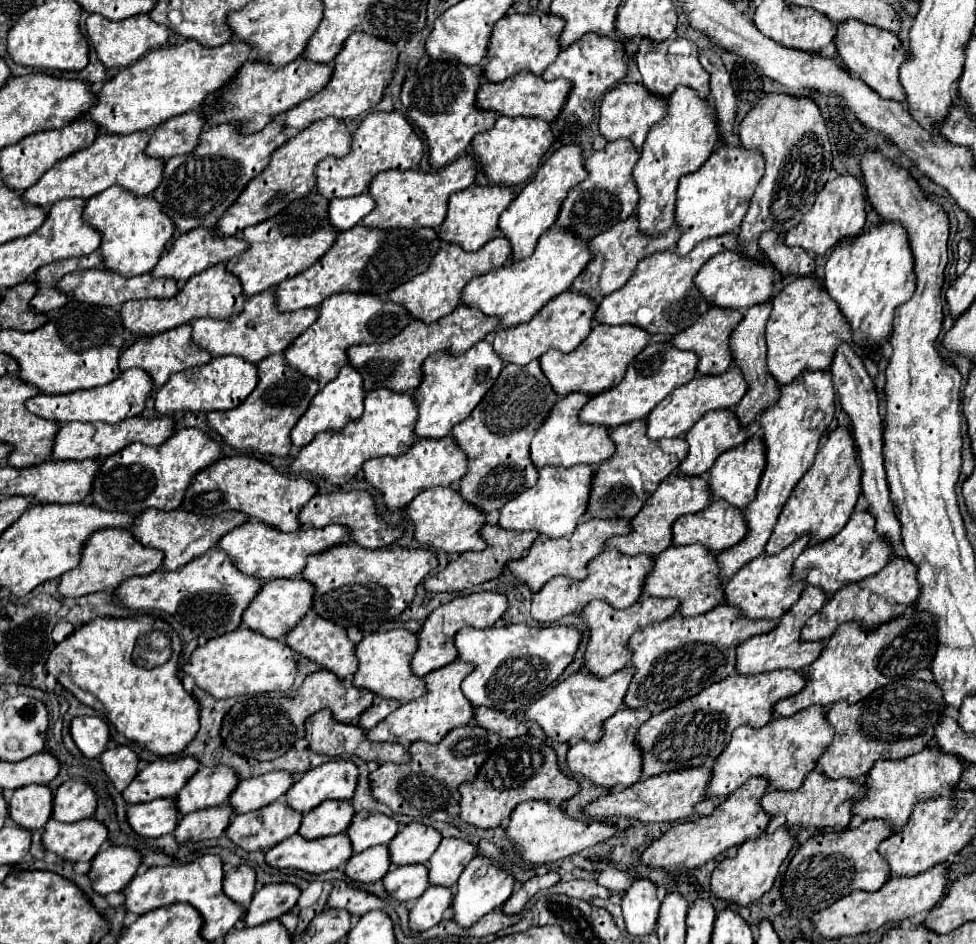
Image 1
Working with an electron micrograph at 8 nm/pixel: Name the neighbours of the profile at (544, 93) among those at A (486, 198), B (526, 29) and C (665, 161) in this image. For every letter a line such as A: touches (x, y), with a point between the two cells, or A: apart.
A: apart
B: touches (514, 75)
C: apart

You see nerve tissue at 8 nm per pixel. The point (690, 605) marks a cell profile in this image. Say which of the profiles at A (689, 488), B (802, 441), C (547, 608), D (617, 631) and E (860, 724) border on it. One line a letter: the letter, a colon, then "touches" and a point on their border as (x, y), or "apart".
A: touches (662, 551)
B: touches (717, 569)
C: touches (646, 575)
D: touches (664, 598)
E: apart

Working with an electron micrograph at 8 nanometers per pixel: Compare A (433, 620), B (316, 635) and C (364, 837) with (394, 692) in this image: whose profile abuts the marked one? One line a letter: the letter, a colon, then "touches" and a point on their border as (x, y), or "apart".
A: touches (412, 658)
B: touches (357, 663)
C: apart

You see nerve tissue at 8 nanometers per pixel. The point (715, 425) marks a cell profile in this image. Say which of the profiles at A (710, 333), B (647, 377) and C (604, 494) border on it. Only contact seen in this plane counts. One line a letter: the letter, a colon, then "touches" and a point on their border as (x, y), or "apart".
A: apart
B: apart
C: touches (686, 453)

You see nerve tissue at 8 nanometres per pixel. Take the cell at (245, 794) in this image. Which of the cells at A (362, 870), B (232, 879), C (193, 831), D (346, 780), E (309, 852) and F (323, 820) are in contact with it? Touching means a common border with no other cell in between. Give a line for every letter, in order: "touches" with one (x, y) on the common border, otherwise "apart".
A: apart
B: apart
C: touches (231, 808)
D: touches (287, 789)
E: apart
F: apart

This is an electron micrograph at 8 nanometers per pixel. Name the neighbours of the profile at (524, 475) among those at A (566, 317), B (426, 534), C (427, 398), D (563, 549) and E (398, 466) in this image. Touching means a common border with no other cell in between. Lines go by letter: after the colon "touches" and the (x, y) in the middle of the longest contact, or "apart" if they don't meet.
A: touches (520, 365)
B: touches (469, 503)
C: touches (479, 401)
D: apart
E: touches (464, 455)

